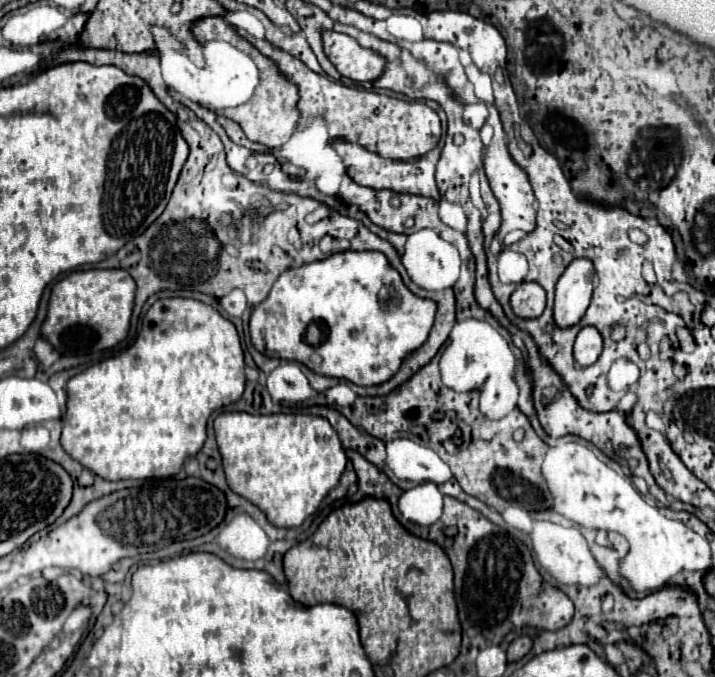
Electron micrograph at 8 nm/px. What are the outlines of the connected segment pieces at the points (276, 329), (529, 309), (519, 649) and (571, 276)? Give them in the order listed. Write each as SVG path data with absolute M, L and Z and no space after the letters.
M342 251L342 253L332 253L330 257L322 259L322 261L314 261L314 263L306 263L302 267L296 269L288 269L284 271L276 283L272 285L268 297L258 305L264 311L264 321L262 321L262 339L264 339L264 347L266 347L266 355L268 357L278 357L278 359L286 359L286 361L298 361L304 363L310 371L324 375L324 377L336 377L336 379L346 379L354 385L378 385L388 381L400 367L402 359L412 353L414 349L418 349L426 339L428 333L432 329L434 323L434 315L436 315L436 303L430 299L420 299L416 297L404 283L402 277L396 269L392 269L392 265L388 263L388 259L384 257L384 253L380 251Z
M524 281L512 293L510 305L514 315L522 319L534 319L534 317L540 317L546 307L546 293L538 283Z
M522 635L522 637L514 639L514 641L510 643L508 651L506 651L508 661L520 661L520 659L530 651L530 649L532 649L532 639L530 639L530 637Z
M574 259L556 285L554 299L554 321L556 327L566 329L578 325L586 313L592 297L594 267L588 259Z

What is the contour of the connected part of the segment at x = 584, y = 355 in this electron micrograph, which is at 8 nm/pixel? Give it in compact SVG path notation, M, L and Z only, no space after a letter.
M582 327L574 341L574 359L582 367L590 367L602 353L602 337L596 327Z

